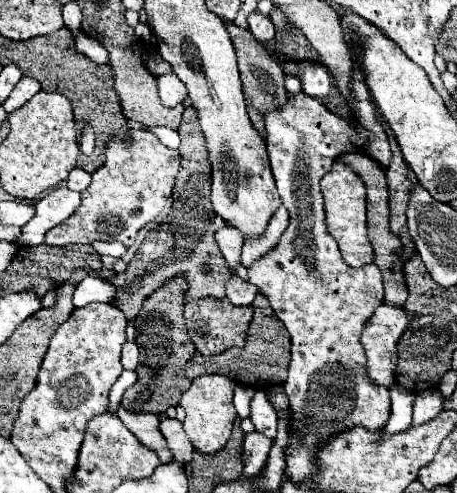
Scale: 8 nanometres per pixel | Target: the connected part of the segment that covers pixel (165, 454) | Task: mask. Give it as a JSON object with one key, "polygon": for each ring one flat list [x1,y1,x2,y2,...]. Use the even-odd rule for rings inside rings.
{"polygon":[[122,404,118,406,116,416,122,420,122,424,150,450,154,450,158,454,158,458,168,464,174,460,170,448,166,446,166,440,162,436,162,432,158,430,160,418,156,414,146,414,146,412,132,412,128,408,124,408]]}

